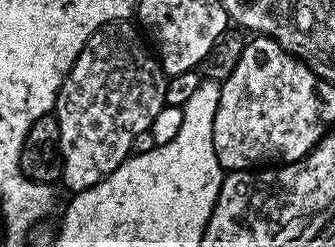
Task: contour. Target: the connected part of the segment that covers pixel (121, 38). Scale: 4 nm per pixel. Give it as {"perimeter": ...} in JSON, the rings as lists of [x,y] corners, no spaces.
{"perimeter":[[[132,21],[108,23],[97,29],[90,41],[86,41],[82,53],[78,53],[70,73],[62,81],[60,92],[56,94],[54,114],[60,134],[60,154],[64,159],[62,181],[70,189],[69,192],[85,191],[112,175],[114,169],[124,163],[131,154],[134,137],[149,130],[151,123],[165,106],[164,68],[142,35],[140,40],[139,34],[141,35],[141,32],[137,24]]]}

